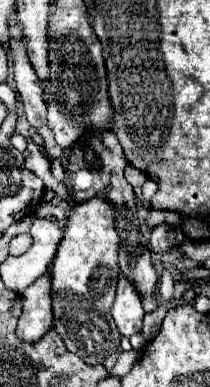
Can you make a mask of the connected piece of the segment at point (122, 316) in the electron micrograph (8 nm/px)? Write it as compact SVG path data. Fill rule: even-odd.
M123 274L119 276L119 282L117 282L117 296L115 296L111 314L123 336L131 336L139 332L143 326L145 310L143 310L141 294L135 288L135 282L131 282Z

